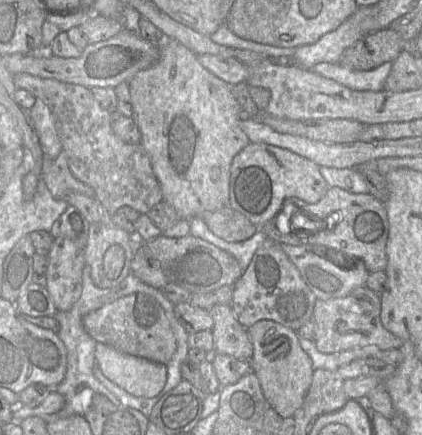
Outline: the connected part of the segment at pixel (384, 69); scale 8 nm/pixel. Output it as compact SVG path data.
M322 62L314 65L312 71L341 85L358 91L382 91L393 62L385 62L372 70L351 70L339 63Z

